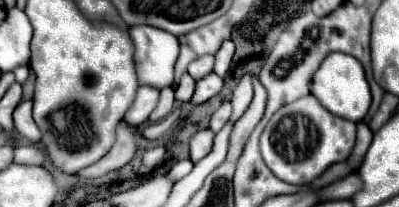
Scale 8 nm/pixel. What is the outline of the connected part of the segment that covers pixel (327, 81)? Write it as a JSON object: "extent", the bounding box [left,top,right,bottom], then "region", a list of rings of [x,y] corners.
{"extent":[311,52,371,122],"region":[[[333,52],[321,62],[319,70],[313,74],[313,80],[311,80],[311,94],[321,102],[323,108],[351,122],[361,122],[371,104],[371,92],[365,80],[363,66],[359,64],[359,60],[355,60],[349,54]]]}

